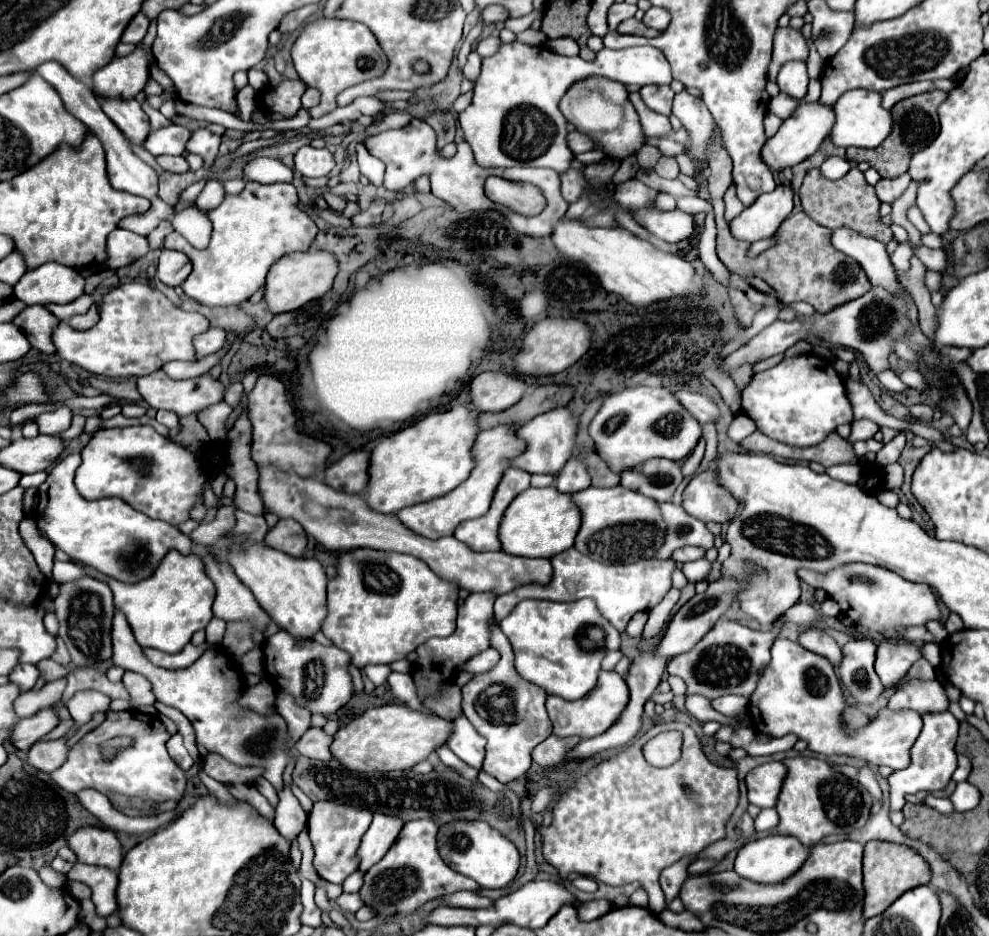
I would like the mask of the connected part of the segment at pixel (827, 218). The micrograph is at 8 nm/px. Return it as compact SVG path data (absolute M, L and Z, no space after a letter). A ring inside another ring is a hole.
M853 167L845 177L837 179L837 181L825 179L819 169L811 169L803 179L799 197L801 197L803 211L823 227L829 227L829 229L849 227L861 235L867 235L867 237L873 237L873 239L885 243L885 245L893 239L889 225L881 223L881 217L879 217L881 201L877 199L875 189L865 181L863 173L857 167Z

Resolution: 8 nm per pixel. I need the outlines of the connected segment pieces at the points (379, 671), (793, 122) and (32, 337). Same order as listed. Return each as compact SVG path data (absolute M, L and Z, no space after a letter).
M367 665L365 673L373 681L373 685L383 685L391 673L391 667L389 665Z
M801 101L797 105L797 109L793 111L793 115L783 121L783 125L777 131L777 135L771 137L765 143L765 147L763 147L763 159L765 159L765 163L769 163L769 167L773 167L775 171L801 163L803 159L811 157L821 147L821 143L823 143L825 137L831 135L833 123L835 123L835 113L833 113L831 105L819 103L819 101L815 101L815 103Z
M43 305L25 307L17 315L17 319L13 319L13 325L29 339L31 347L41 353L55 353L51 333L57 327L57 323L59 319L55 319L55 315L49 313Z

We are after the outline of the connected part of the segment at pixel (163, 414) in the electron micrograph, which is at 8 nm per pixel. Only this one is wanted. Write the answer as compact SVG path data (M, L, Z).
M157 411L157 421L169 429L179 425L179 417L173 411Z

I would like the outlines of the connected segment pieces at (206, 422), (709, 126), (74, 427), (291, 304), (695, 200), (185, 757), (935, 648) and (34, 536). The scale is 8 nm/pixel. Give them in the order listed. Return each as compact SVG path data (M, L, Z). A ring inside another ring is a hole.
M219 401L217 405L209 405L207 411L203 409L203 413L199 415L199 421L203 423L203 427L207 429L209 437L213 441L223 441L227 431L225 431L225 421L231 413L231 407L225 401Z
M681 91L675 95L673 99L673 115L679 117L679 121L683 123L683 127L689 133L689 145L687 145L687 153L701 163L701 177L707 179L709 177L709 169L707 169L707 155L705 149L711 143L711 137L717 129L713 115L709 113L709 109L705 107L701 97L693 97L687 91Z
M74 415L69 429L60 434L62 439L70 441L83 433L86 418L82 415Z
M305 251L305 253L289 253L281 257L269 271L265 281L265 301L273 315L299 309L301 305L323 297L333 287L333 279L337 275L337 257L329 251Z
M687 195L687 197L677 197L677 207L679 209L683 209L683 211L687 211L687 213L701 213L701 211L709 211L711 207L709 207L709 203L707 201L703 201L703 199L699 199L697 195Z
M177 733L177 735L173 735L169 741L167 741L167 751L169 751L169 755L171 755L171 759L183 769L183 771L189 771L191 767L193 767L193 757L189 755L189 751L185 749L185 745L183 745L183 737Z
M923 643L923 655L937 667L939 661L941 661L941 655L939 655L939 645L935 643Z
M25 517L19 525L19 533L25 541L25 545L29 547L29 551L33 553L35 561L39 563L39 569L47 575L47 579L51 579L51 569L53 569L53 557L55 557L55 547L53 543L49 543L37 529L35 519Z

